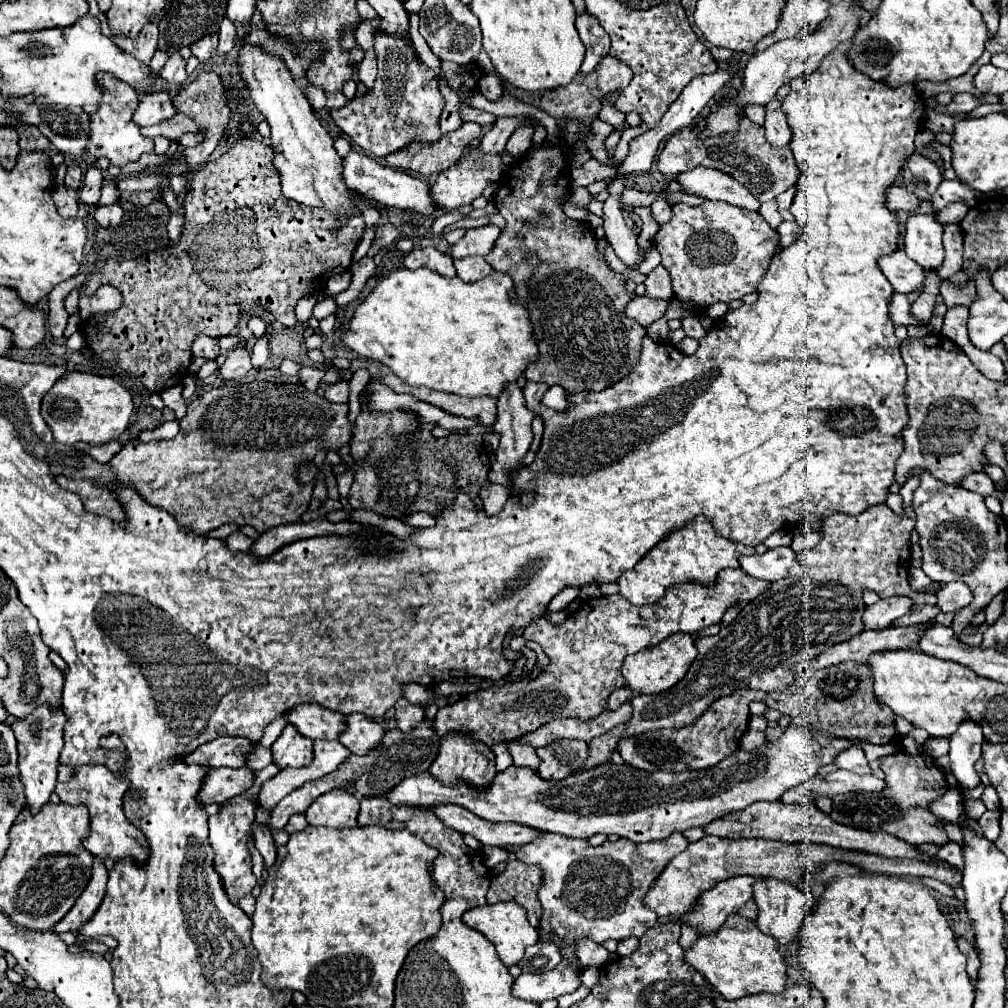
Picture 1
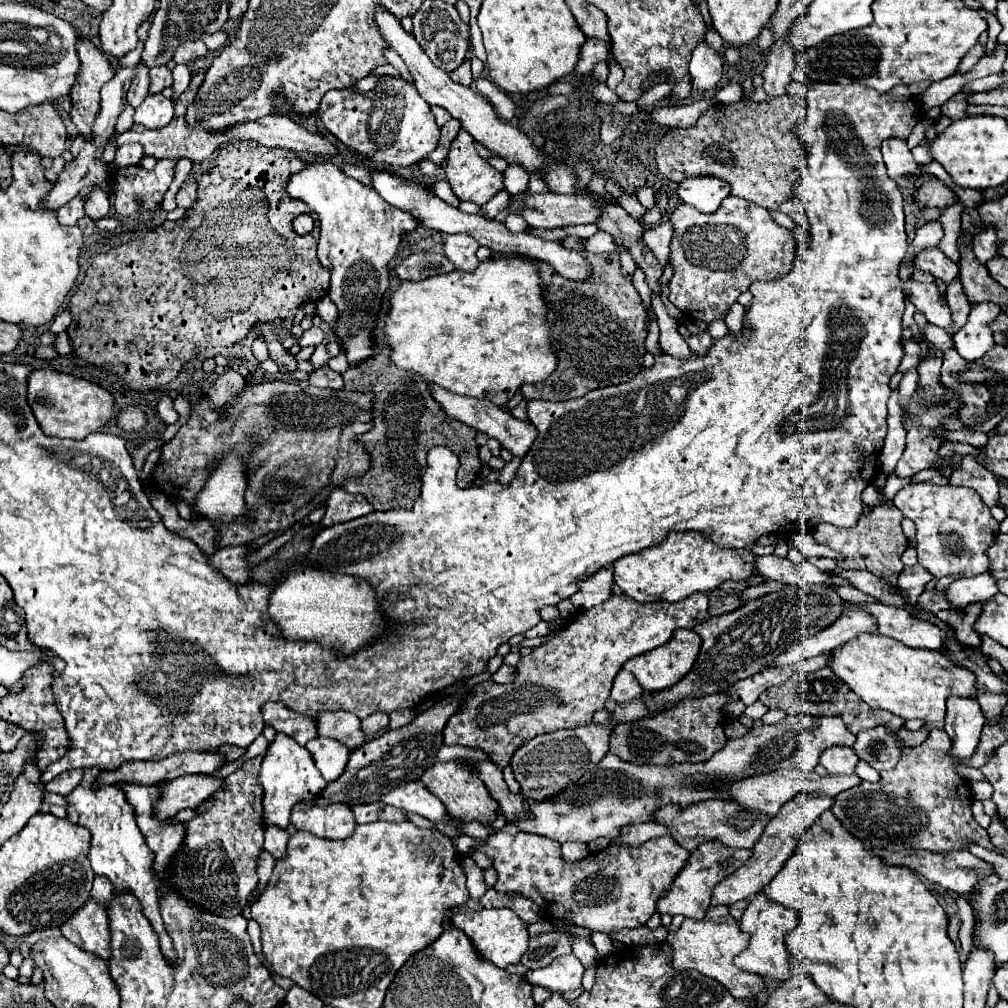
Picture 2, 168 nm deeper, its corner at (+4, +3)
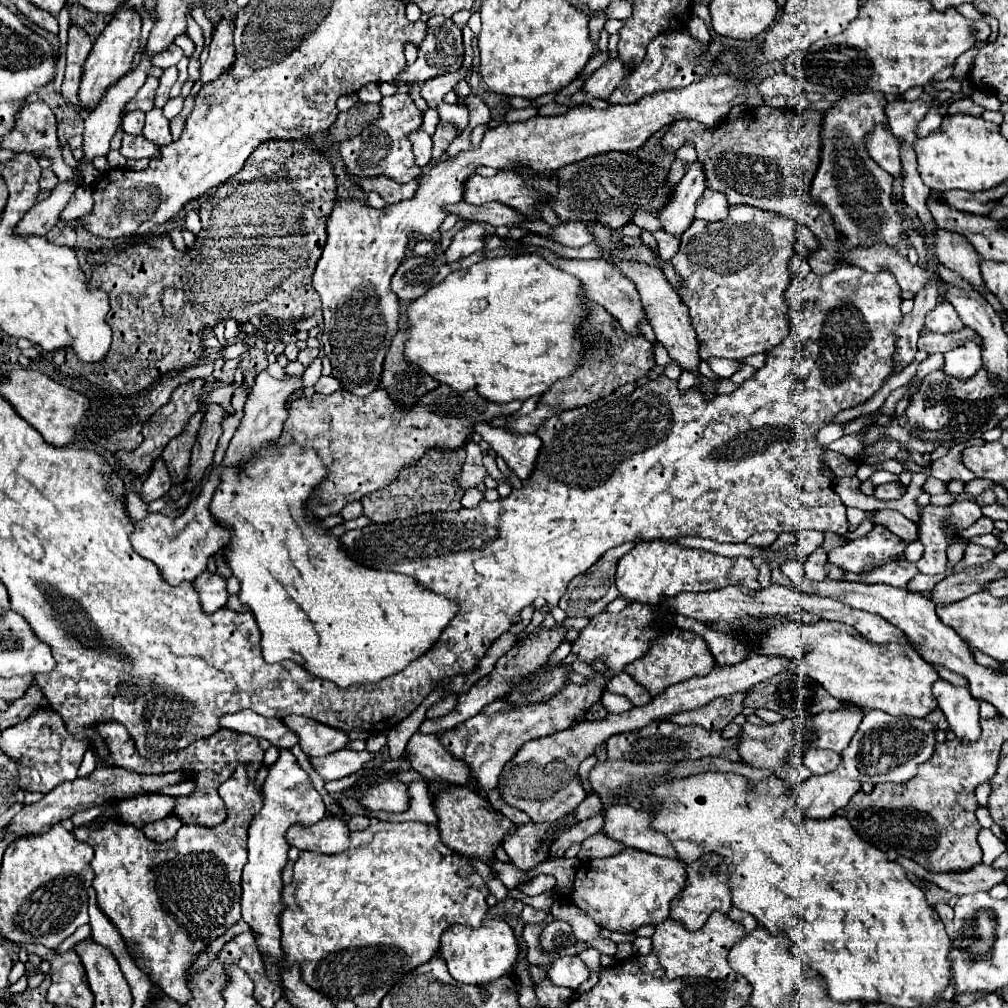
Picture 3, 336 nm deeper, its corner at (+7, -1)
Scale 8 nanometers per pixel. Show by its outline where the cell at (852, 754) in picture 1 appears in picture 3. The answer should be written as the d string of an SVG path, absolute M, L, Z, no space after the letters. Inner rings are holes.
M798 749L790 755L790 763L792 765L804 765L808 767L814 775L826 775L832 773L842 761L842 755L832 753L832 751L824 751L824 749L804 749L804 753L800 753Z

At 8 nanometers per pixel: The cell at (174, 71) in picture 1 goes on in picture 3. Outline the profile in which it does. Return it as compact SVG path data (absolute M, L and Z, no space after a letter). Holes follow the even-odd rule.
M148 77L148 81L140 87L140 91L136 93L136 97L126 105L124 111L132 111L132 109L150 111L150 109L154 107L154 95L156 95L158 85L160 85L160 79L156 79L156 77Z

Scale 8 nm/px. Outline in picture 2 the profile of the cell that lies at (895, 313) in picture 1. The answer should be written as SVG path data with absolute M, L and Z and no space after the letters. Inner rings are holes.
M927 325L925 333L927 333L927 341L935 343L935 347L939 347L941 351L949 351L953 347L953 339L943 329L939 329L935 325Z

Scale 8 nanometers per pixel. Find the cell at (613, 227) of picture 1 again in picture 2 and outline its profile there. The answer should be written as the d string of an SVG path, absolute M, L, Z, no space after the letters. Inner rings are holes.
M699 41L695 47L693 59L689 63L689 73L693 87L699 91L713 89L723 73L723 57L715 49L711 49L705 41Z

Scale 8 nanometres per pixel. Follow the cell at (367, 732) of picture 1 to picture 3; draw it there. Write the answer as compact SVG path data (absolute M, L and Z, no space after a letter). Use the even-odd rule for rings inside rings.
M284 717L282 719L296 735L300 737L300 747L308 757L328 755L338 749L344 749L350 739L348 733L340 733L340 729L332 729L328 725L320 725L318 721L312 721L308 717Z

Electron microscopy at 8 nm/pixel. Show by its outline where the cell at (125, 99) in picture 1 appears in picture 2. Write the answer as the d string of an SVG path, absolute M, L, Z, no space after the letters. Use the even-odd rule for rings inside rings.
M89 39L77 41L77 55L79 55L79 75L69 93L71 97L71 111L69 117L81 131L85 139L91 139L91 127L95 123L99 111L99 91L101 87L115 75L109 59L101 49L97 49Z

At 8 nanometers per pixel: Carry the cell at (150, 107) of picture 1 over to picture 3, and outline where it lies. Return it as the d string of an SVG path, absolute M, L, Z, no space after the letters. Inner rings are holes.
M154 107L152 111L146 113L146 123L144 123L144 131L142 135L156 143L156 145L168 145L172 141L172 135L170 135L170 127L168 127L168 119L164 117L162 109Z

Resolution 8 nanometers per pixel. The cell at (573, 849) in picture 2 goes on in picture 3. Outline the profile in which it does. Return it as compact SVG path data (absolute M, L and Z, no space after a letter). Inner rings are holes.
M540 874L529 881L517 886L517 889L528 896L535 896L549 890L553 890L556 886L556 879L552 875Z

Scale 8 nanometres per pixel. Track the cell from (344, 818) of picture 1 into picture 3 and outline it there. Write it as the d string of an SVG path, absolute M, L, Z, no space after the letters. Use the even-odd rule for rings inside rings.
M326 815L316 825L304 827L294 825L286 833L286 841L298 849L318 851L318 853L342 853L348 849L348 837L350 829L348 823L342 817Z

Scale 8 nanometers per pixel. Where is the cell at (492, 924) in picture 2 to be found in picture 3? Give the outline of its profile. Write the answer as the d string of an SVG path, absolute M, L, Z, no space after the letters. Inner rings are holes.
M484 919L478 929L464 925L452 925L442 933L440 957L448 963L448 971L456 981L484 985L510 973L518 959L518 941L512 927L502 919Z

